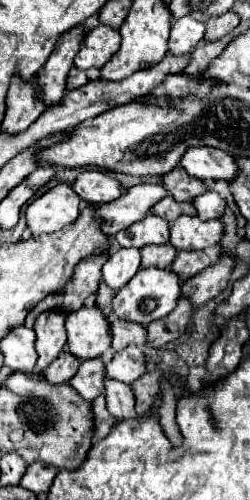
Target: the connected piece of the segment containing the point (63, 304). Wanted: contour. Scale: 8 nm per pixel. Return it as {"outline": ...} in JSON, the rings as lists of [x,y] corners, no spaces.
{"outline":[[[110,248],[100,252],[100,256],[88,256],[88,260],[80,260],[80,264],[76,264],[76,272],[72,274],[72,280],[68,280],[68,284],[64,286],[64,292],[54,292],[52,296],[46,296],[40,304],[36,304],[36,308],[32,308],[32,312],[26,316],[26,326],[32,328],[36,316],[46,310],[54,310],[54,308],[66,312],[78,310],[90,294],[96,294],[102,278],[100,270],[104,260],[108,260],[108,256],[110,256]]]}

